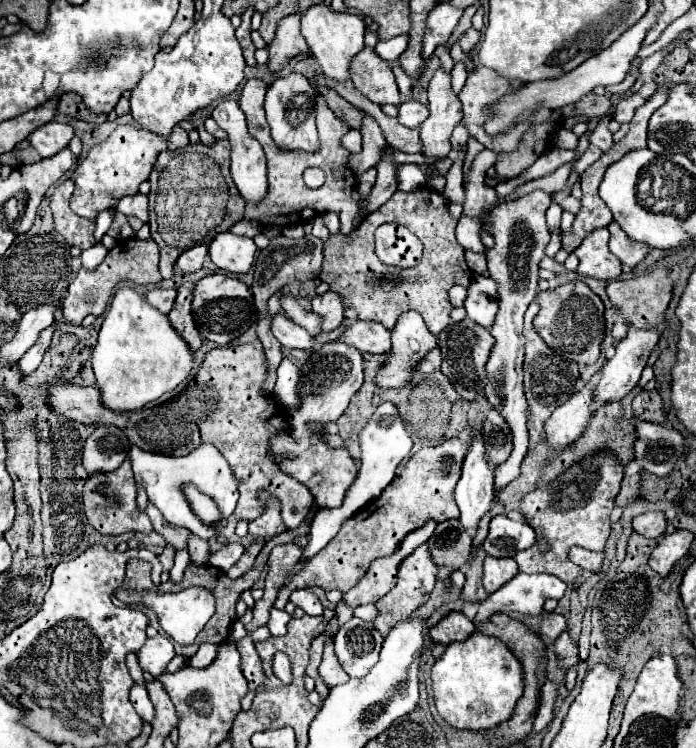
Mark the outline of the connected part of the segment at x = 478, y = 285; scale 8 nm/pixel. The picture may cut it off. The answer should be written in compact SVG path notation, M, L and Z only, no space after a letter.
M476 276L468 288L464 308L470 320L490 328L498 312L498 286L490 276Z

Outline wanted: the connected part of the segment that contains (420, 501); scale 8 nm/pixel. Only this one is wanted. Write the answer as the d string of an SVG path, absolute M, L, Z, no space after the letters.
M452 438L438 446L420 448L416 454L412 454L412 458L400 468L398 476L390 482L378 500L368 504L362 512L358 512L358 516L344 520L340 532L316 556L302 558L300 572L304 580L300 576L294 576L290 584L282 586L278 590L274 608L284 610L290 594L304 586L320 586L326 592L348 592L366 574L370 562L380 556L390 556L406 534L422 528L422 524L428 520L440 524L452 518L460 518L460 510L454 502L454 486L462 470L460 466L466 448L468 444L464 444L460 438Z

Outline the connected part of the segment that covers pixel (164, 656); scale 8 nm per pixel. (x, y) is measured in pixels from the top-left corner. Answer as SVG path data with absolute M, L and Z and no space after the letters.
M158 634L154 638L148 638L146 644L136 652L136 656L138 656L138 664L142 666L142 670L150 672L156 678L164 672L164 668L176 656L176 652L174 652L172 642Z

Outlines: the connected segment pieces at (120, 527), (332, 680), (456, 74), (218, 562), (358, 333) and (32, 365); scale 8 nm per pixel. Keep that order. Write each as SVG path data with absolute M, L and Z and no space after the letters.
M126 458L124 464L110 474L92 476L84 486L84 514L88 522L100 534L124 534L124 532L152 532L150 518L138 510L136 506L136 482L130 468L130 460Z
M332 639L324 644L324 652L322 662L320 662L320 668L318 668L318 674L320 674L322 682L324 682L328 688L338 686L338 684L344 684L344 682L350 680L350 678L346 676L346 672L342 670L340 662L336 660L334 642Z
M455 63L454 68L451 71L451 85L453 91L458 95L462 90L466 79L467 72L465 66L461 63Z
M230 542L230 544L222 546L218 552L210 552L208 564L226 572L226 570L230 570L238 562L238 558L242 554L244 554L244 546L238 544L238 542Z
M354 320L340 336L340 342L350 344L360 352L384 354L390 350L390 330L386 330L382 324L376 322Z
M52 324L52 326L44 328L44 330L40 332L36 344L34 344L34 346L32 346L24 356L22 356L22 360L18 362L18 366L20 366L20 374L28 376L30 372L34 372L34 370L40 366L42 356L44 356L44 352L46 352L48 346L50 346L50 340L52 340L56 328L58 328L58 324Z

